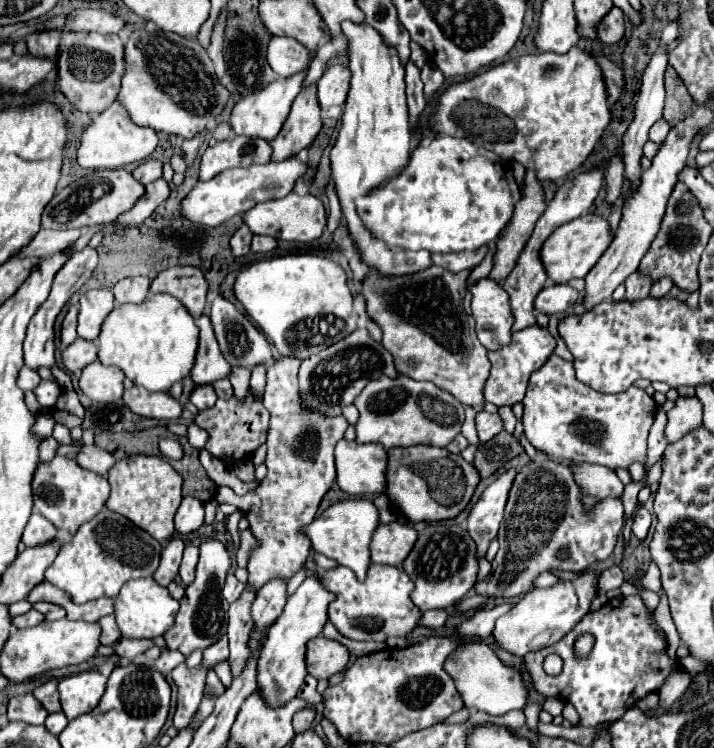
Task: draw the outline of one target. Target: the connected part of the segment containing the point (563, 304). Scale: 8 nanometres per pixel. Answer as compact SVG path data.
M548 284L538 296L536 296L536 310L544 312L548 316L556 312L566 312L570 310L580 298L580 292L574 290L568 284Z

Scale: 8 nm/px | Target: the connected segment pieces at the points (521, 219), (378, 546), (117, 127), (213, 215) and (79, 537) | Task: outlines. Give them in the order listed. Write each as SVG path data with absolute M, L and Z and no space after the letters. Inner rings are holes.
M526 170L524 182L522 182L522 200L516 204L514 216L510 224L502 230L502 238L496 244L496 254L494 254L494 268L490 272L490 280L504 282L506 276L514 270L516 260L526 246L526 240L532 236L534 224L538 216L546 210L544 202L544 188L542 182L538 180L534 170Z
M390 522L380 524L374 530L372 542L370 542L370 558L376 564L390 564L400 566L410 548L414 546L414 540L418 538L418 532L402 522Z
M114 102L104 112L100 112L82 132L78 146L78 166L82 168L120 168L130 162L140 162L152 154L158 144L158 136L152 128L136 126L122 104Z
M294 154L282 162L254 164L252 168L228 168L226 172L220 172L212 180L198 182L194 186L194 190L182 202L182 214L196 224L214 228L238 214L246 214L260 202L288 196L296 180L300 180L306 174L306 170L308 170L308 162L300 154Z
M104 508L98 516L94 516L94 520L82 524L76 536L60 548L56 560L46 570L46 580L68 592L76 604L102 596L114 598L124 582L154 574L158 568L160 550L162 544L148 536L148 532L132 524L128 518Z

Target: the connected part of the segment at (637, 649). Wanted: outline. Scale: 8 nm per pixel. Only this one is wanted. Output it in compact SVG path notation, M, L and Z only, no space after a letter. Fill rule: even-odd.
M620 596L606 602L600 610L590 612L574 632L568 632L558 644L530 652L524 656L524 670L538 694L560 698L576 706L580 714L578 726L598 726L600 722L614 722L624 716L636 700L650 692L658 692L664 678L672 672L674 660L666 652L666 642L658 638L652 628L652 616L644 608L640 596ZM580 634L592 634L594 646L586 658L578 658L574 642ZM548 654L558 654L564 662L558 676L548 676L542 668Z

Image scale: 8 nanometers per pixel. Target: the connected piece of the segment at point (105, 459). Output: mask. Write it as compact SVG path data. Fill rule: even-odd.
M84 446L74 460L76 460L82 468L92 470L92 472L98 472L98 474L102 474L102 476L104 476L104 474L108 472L108 468L116 462L116 458L114 458L110 452L98 448L98 446Z

